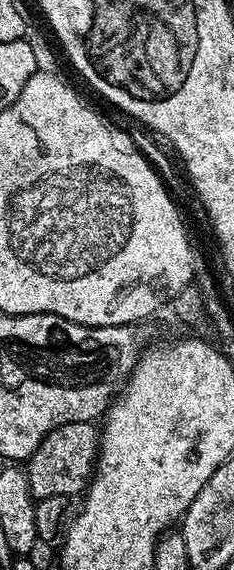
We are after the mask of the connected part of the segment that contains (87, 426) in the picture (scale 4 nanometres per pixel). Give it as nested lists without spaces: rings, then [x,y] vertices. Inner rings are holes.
[[[94,422],[66,423],[55,427],[44,437],[39,448],[25,463],[29,489],[36,500],[62,495],[79,497],[86,492],[99,457],[100,434],[100,428]]]

